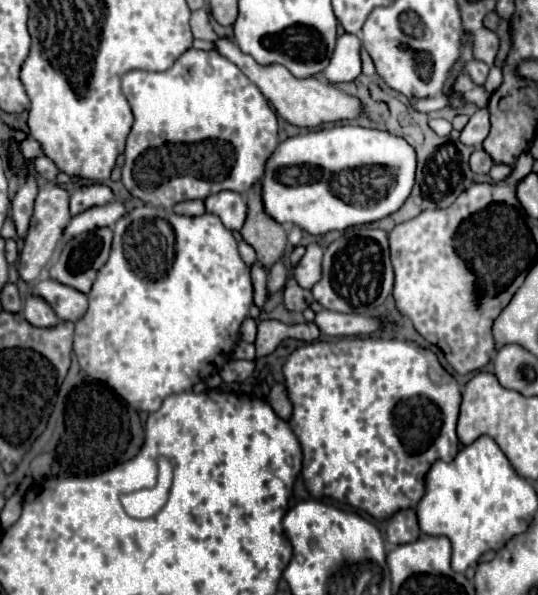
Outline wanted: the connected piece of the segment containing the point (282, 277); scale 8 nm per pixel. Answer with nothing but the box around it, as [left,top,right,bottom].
[267,262,287,294]

